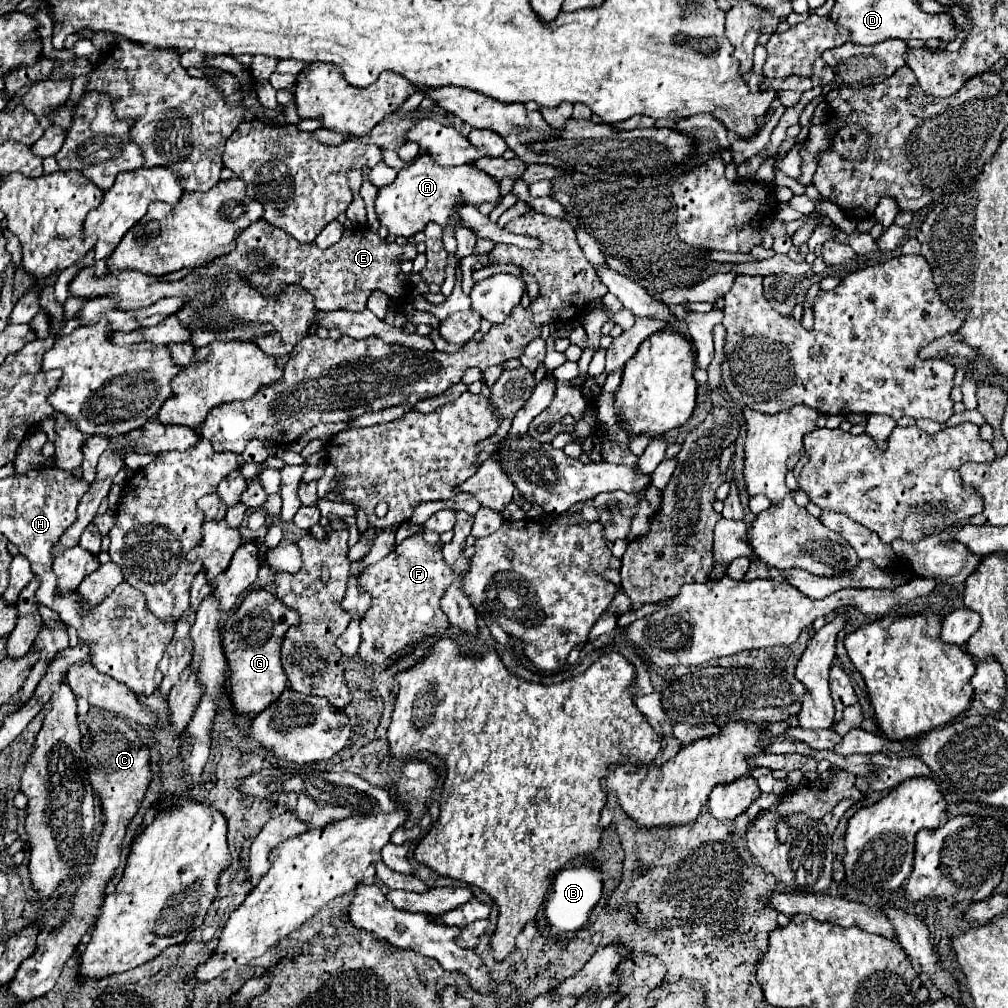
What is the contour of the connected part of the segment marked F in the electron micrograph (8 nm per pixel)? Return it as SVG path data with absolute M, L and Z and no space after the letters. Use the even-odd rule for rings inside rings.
M423 535L405 539L385 559L369 565L361 575L361 585L373 595L373 601L361 621L359 655L369 661L395 655L397 673L415 665L425 655L427 643L437 641L449 627L439 599L451 581L453 569L445 563L441 547L429 545Z

